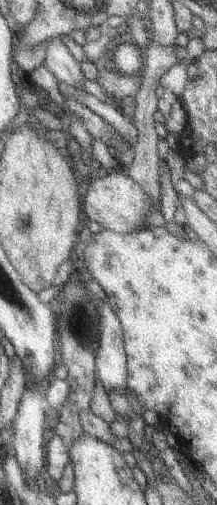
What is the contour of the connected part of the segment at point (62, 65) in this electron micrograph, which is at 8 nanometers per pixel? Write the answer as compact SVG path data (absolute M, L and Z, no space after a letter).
M53 37L45 46L45 61L42 63L55 76L59 84L81 91L82 83L87 80L81 71L81 64L73 58L69 48L61 39Z

